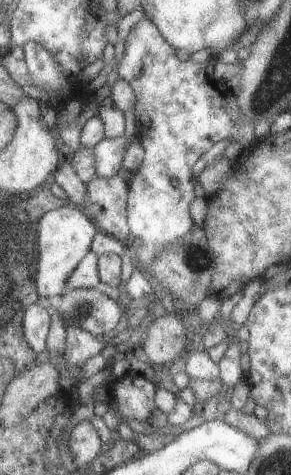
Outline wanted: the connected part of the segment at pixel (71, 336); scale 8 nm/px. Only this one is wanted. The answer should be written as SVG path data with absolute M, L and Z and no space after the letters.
M67 319L65 329L65 359L67 363L81 363L85 365L87 359L93 355L101 355L101 351L107 347L107 341L99 341L91 333L87 333L81 325Z

